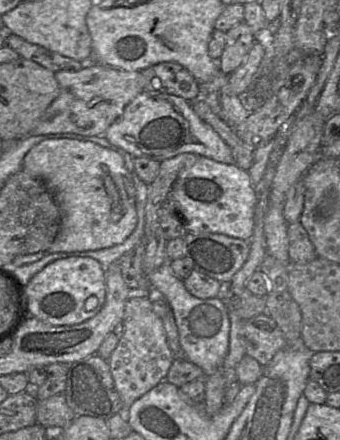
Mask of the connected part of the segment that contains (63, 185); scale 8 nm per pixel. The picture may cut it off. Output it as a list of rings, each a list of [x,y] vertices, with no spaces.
[[[47,139],[25,155],[23,170],[45,182],[60,209],[60,228],[48,254],[109,248],[124,242],[135,229],[136,191],[120,153],[92,142]]]

